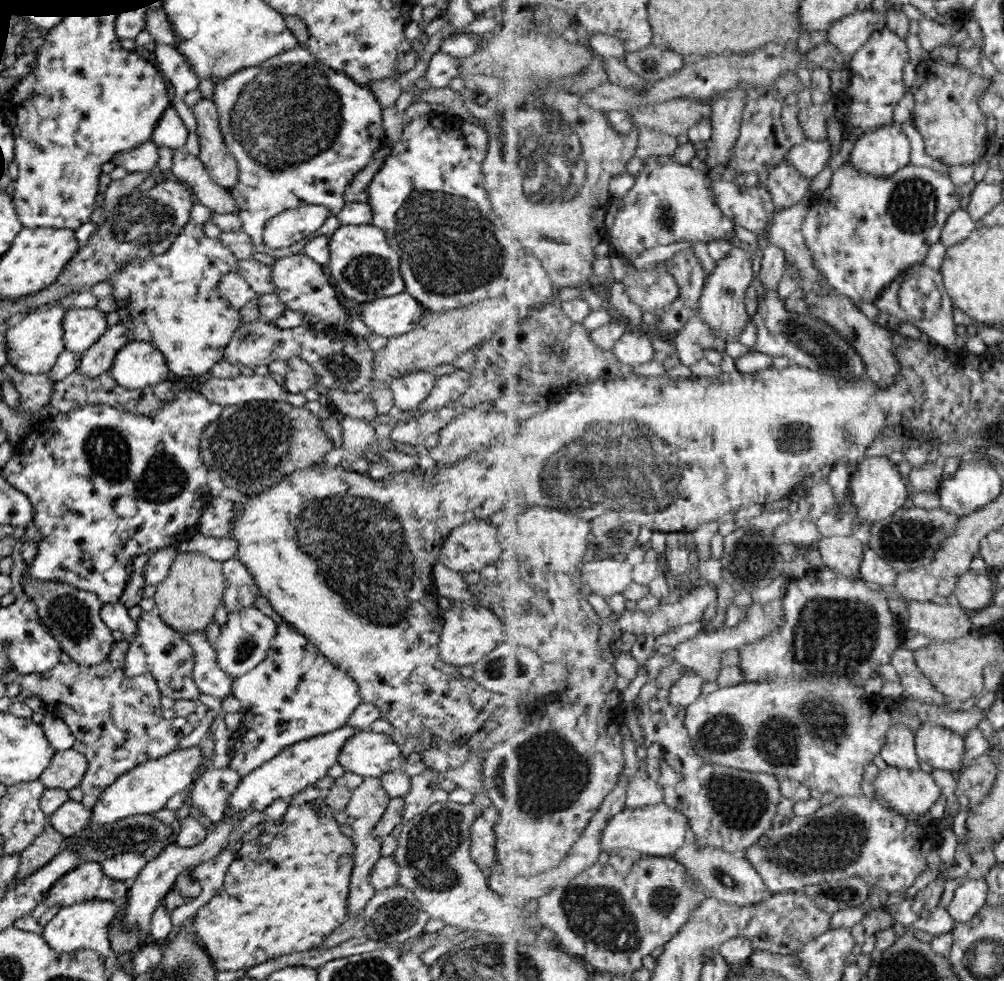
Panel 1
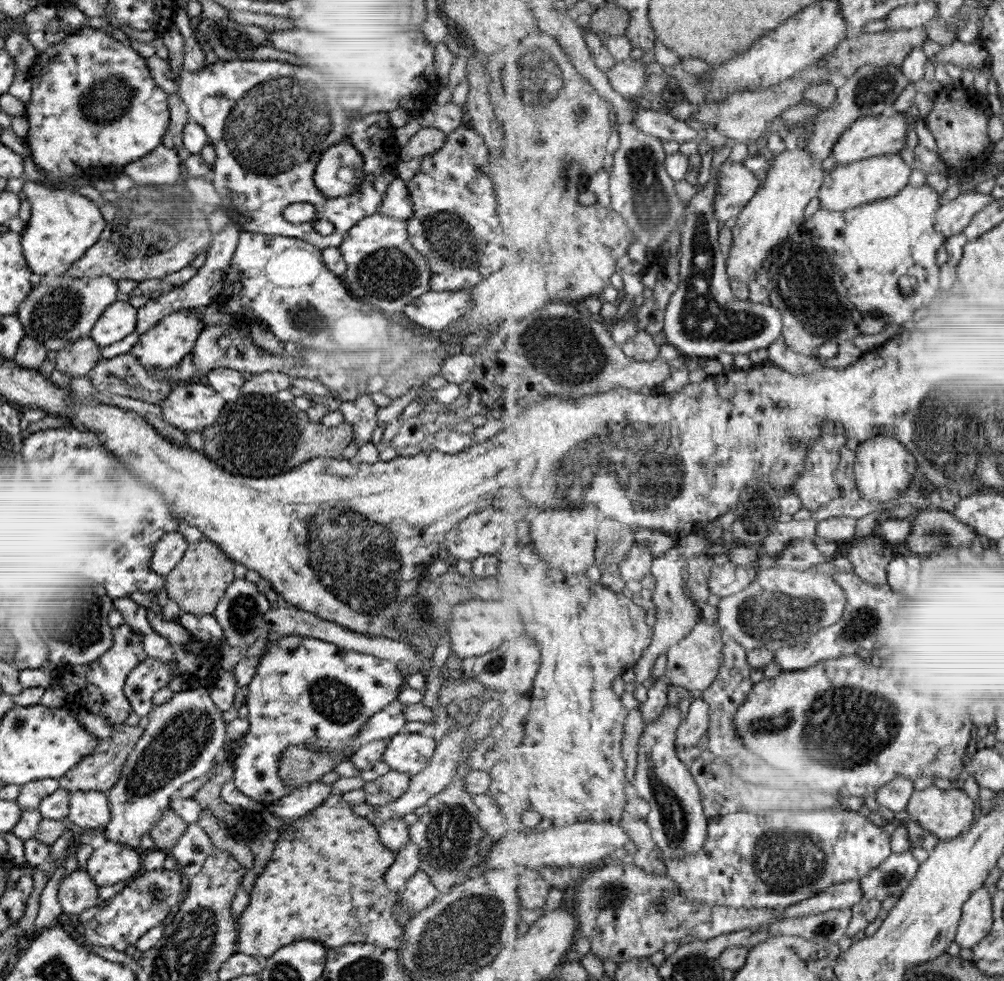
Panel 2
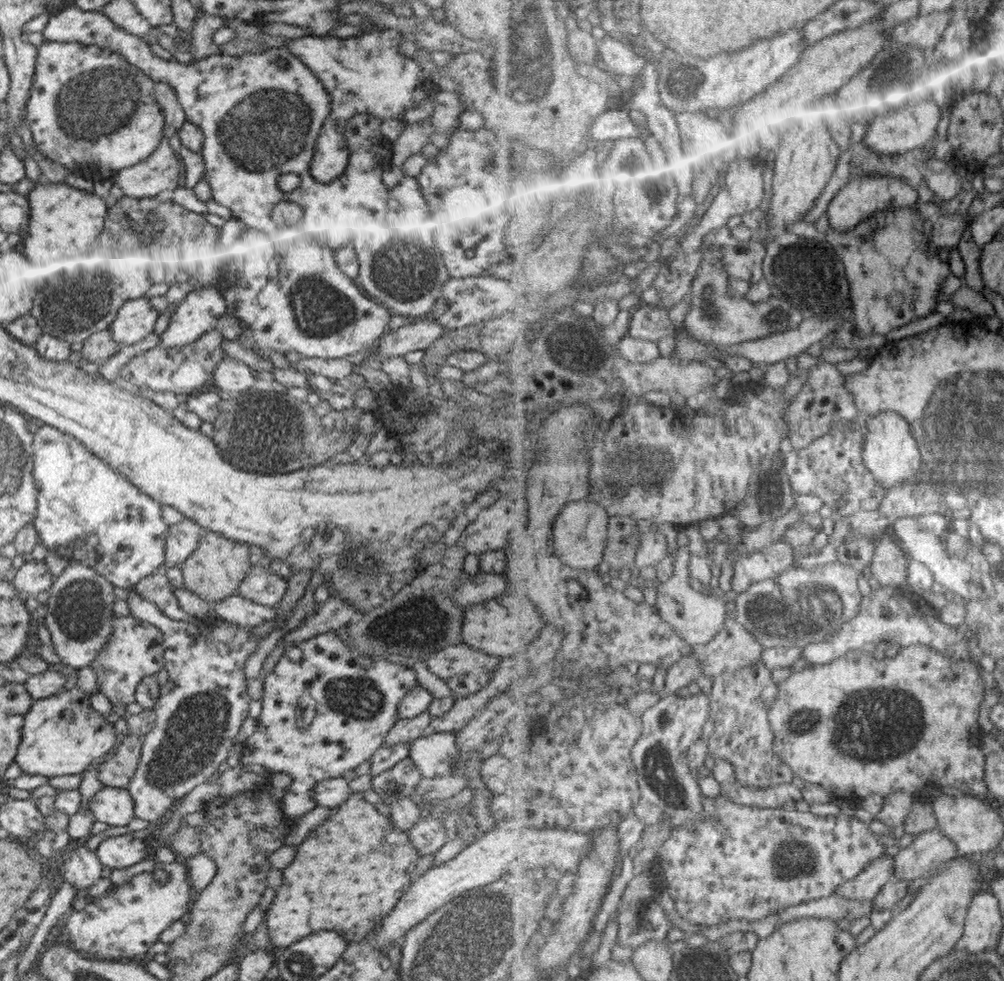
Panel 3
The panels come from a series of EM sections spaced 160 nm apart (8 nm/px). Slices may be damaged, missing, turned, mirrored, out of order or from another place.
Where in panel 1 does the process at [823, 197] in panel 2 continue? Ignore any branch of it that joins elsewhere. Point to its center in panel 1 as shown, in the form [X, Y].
[885, 151]

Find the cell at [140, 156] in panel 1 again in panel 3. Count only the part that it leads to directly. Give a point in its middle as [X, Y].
[159, 172]

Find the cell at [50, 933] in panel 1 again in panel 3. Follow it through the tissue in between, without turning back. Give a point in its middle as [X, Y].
[82, 868]

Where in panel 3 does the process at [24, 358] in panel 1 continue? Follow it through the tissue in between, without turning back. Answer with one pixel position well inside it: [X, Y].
[80, 294]

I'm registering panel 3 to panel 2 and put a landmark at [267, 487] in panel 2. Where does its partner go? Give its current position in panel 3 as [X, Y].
[275, 485]

